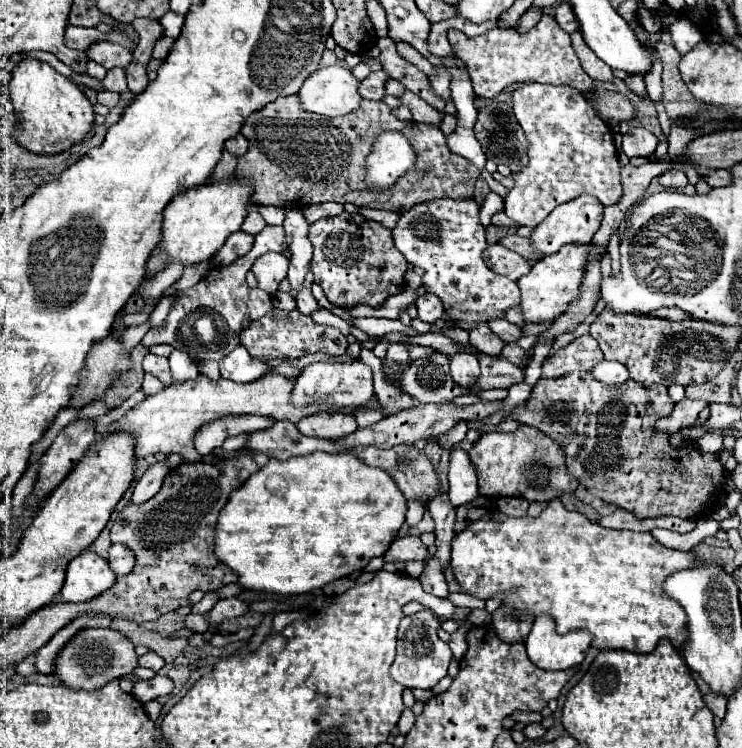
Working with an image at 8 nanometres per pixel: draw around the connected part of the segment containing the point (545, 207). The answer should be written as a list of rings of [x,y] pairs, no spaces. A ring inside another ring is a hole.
[[[532,82],[531,85],[523,85],[513,93],[513,113],[523,127],[527,139],[531,141],[529,147],[529,165],[525,171],[515,173],[515,187],[509,191],[505,199],[505,213],[511,217],[517,225],[535,227],[539,225],[557,205],[567,203],[583,193],[589,193],[597,197],[605,207],[617,203],[621,197],[621,181],[619,181],[619,159],[617,149],[613,145],[613,133],[611,127],[597,117],[593,107],[583,99],[583,95],[569,87],[569,85],[541,85]]]

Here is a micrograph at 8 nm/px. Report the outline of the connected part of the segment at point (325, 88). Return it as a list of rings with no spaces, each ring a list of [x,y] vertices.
[[[341,65],[325,67],[315,71],[299,89],[301,107],[305,111],[323,115],[323,117],[339,117],[359,109],[359,81],[353,77],[351,69]]]

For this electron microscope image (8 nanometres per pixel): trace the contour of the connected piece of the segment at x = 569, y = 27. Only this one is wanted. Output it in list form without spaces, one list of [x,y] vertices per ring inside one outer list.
[[[561,3],[555,11],[555,21],[559,23],[559,27],[567,33],[573,33],[573,31],[579,31],[579,23],[575,19],[575,13],[571,11],[571,5],[569,3]]]

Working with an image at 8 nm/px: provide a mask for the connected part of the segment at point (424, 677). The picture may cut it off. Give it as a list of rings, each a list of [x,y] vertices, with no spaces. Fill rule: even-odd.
[[[427,609],[401,619],[399,633],[397,633],[397,655],[395,655],[395,661],[393,661],[389,673],[403,687],[431,689],[447,675],[447,667],[449,667],[449,661],[453,659],[453,653],[447,647],[447,643],[443,643],[437,637],[439,625],[441,625],[439,619]]]

